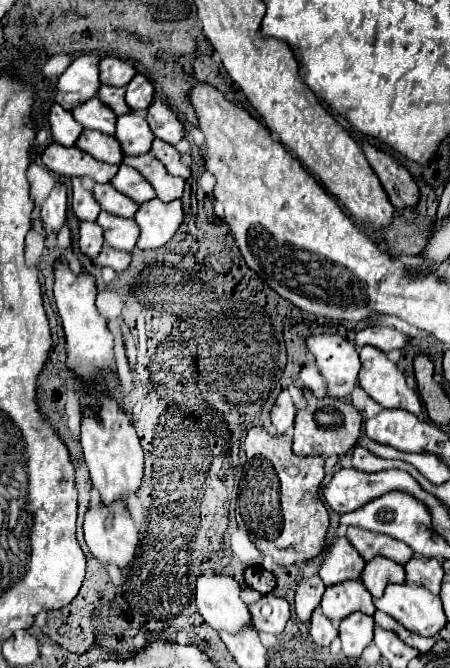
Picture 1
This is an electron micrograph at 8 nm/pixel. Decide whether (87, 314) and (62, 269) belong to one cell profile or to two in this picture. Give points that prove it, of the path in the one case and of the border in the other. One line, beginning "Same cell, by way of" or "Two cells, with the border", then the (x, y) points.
Same cell, by way of (66, 289)

